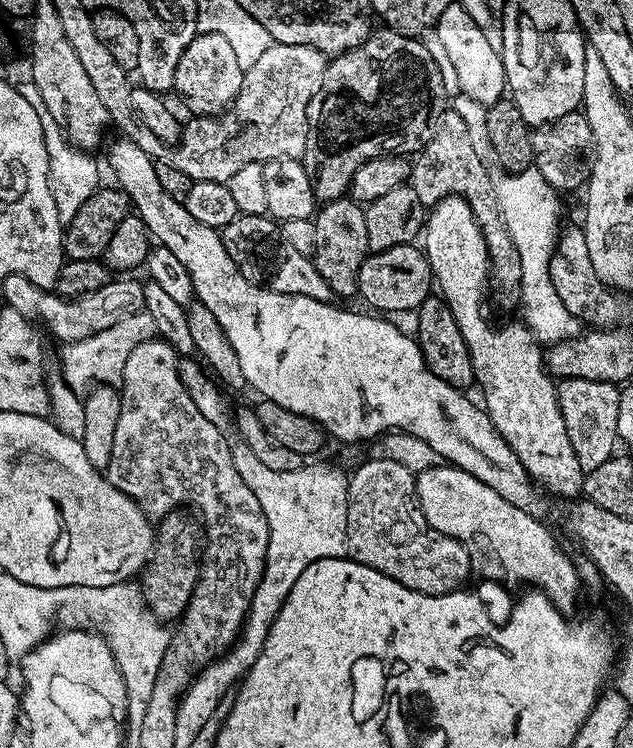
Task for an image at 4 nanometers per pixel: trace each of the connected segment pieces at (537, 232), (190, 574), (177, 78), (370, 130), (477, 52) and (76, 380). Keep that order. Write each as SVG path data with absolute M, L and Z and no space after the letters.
M492 166L488 169L488 177L498 198L506 230L510 230L510 238L522 258L520 304L522 309L524 308L523 323L529 326L573 323L574 317L570 310L566 310L562 298L558 298L558 290L554 290L550 271L552 257L556 255L558 237L562 232L560 215L563 214L564 208L560 205L561 193L550 186L534 166L524 168L520 172L510 172L507 168Z
M177 510L159 521L154 532L152 554L138 577L138 583L144 603L161 620L170 622L170 619L179 617L188 607L192 591L200 577L201 551L202 525L199 519L193 518L187 511Z
M200 32L186 46L182 58L178 58L178 70L174 70L174 92L184 99L189 113L196 116L218 116L232 105L242 86L245 69L238 66L234 49L222 34Z
M387 26L381 29L381 32L380 29L373 30L366 42L354 46L354 50L346 50L327 61L321 89L309 103L309 133L302 163L317 201L341 199L347 193L358 166L367 160L379 156L407 157L408 152L421 152L434 138L438 118L442 118L449 107L450 98L442 82L442 70L438 70L438 62L430 58L430 50L426 50L423 39L394 32Z
M453 2L442 10L440 21L434 26L434 34L442 38L442 46L446 46L446 54L450 54L450 62L454 62L454 70L458 70L460 92L482 104L497 104L506 96L506 74L504 59L500 56L497 45L488 38L484 31L470 18L460 2Z
M139 311L133 316L122 318L110 326L110 330L102 330L85 340L74 340L63 345L64 353L60 360L64 363L62 375L67 384L77 390L88 390L97 384L100 386L116 386L123 381L126 358L134 350L136 344L149 339L157 331L158 325L152 315Z

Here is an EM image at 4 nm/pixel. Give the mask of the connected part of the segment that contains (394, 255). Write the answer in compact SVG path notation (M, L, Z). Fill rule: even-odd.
M411 243L402 246L390 246L390 250L371 253L364 259L358 270L356 290L359 299L364 299L369 304L367 307L377 313L415 313L416 309L422 306L422 302L426 302L426 298L433 295L434 292L432 267L424 256L423 247Z

